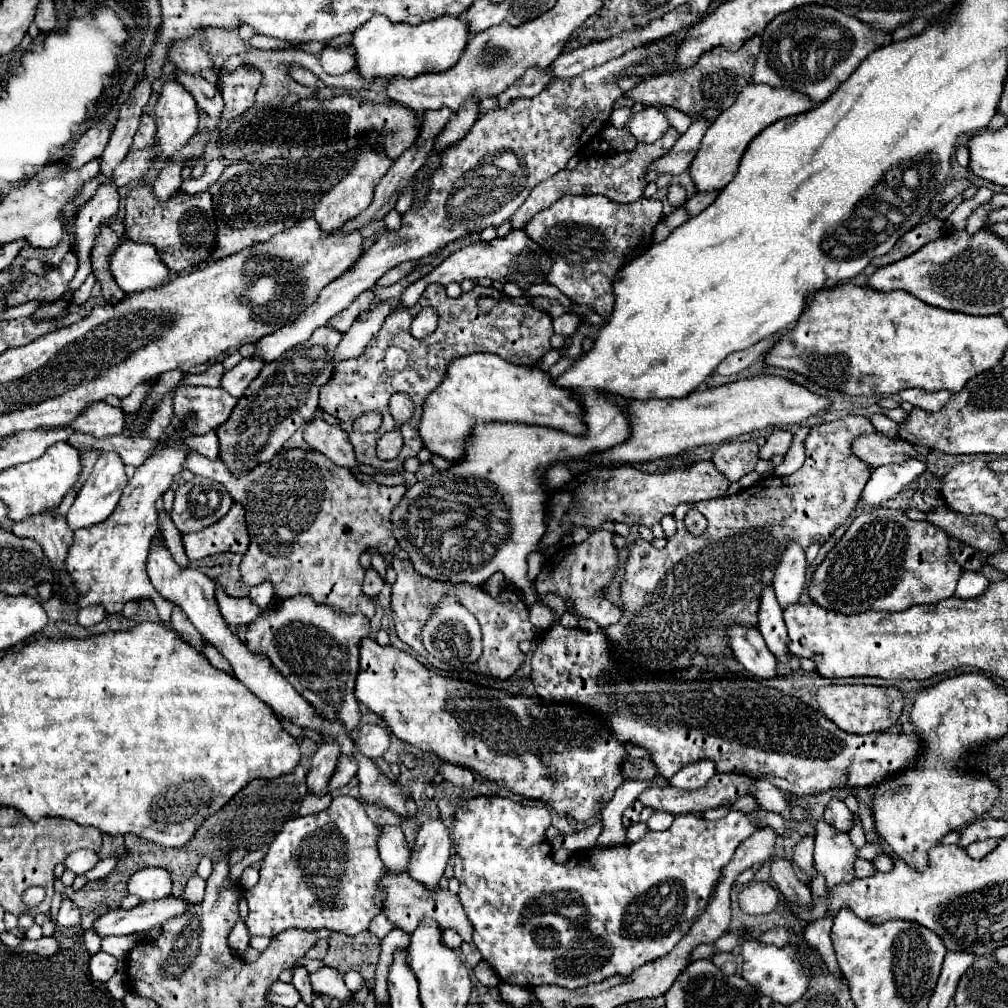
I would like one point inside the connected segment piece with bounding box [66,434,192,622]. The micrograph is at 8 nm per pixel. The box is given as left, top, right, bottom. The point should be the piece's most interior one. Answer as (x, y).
(107, 563)

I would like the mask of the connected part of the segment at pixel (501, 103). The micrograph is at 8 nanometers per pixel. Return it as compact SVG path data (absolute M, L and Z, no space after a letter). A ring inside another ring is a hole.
M528 68L524 72L524 76L520 78L520 82L516 82L514 86L510 86L504 94L500 94L496 98L496 108L506 108L512 100L518 100L518 98L532 98L536 94L540 94L550 82L550 68L544 68L544 70L534 70L534 68Z

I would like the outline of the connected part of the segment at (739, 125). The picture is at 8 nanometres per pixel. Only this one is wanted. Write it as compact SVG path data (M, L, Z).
M748 84L740 92L736 102L716 118L716 122L708 128L708 132L702 138L698 154L690 164L690 176L696 190L704 194L722 190L734 178L738 162L754 136L758 136L770 124L788 116L802 114L810 108L812 108L812 102L804 98L802 94L794 94L792 90L772 88L772 86L762 86L762 84Z

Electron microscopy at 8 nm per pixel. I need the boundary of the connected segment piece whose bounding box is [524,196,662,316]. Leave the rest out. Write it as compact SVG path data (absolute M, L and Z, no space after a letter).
M566 196L552 204L548 210L542 210L528 222L526 234L538 242L554 260L554 266L546 278L548 284L554 284L562 294L566 294L576 304L590 304L600 316L610 316L614 308L612 276L616 270L632 262L636 256L646 252L652 246L652 232L662 220L662 202L652 198L640 198L632 204L618 204L604 196Z

